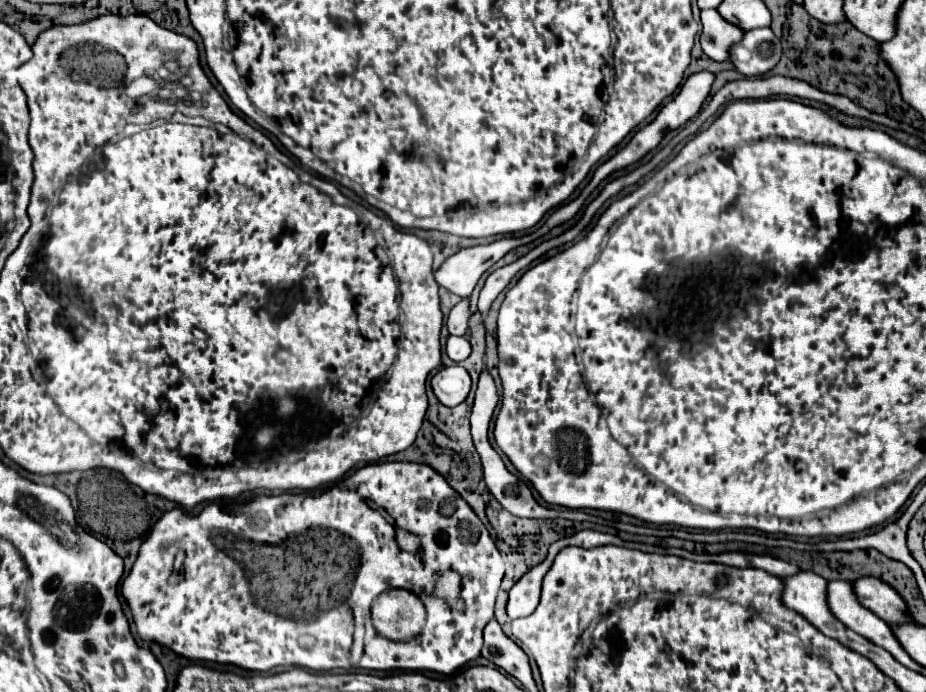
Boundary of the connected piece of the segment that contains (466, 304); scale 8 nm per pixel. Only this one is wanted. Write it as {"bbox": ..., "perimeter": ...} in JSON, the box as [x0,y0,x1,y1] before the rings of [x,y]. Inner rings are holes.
{"bbox":[447,298,470,336],"perimeter":[[[465,298],[454,306],[449,314],[447,326],[451,335],[464,336],[468,330],[470,316],[470,301]]]}

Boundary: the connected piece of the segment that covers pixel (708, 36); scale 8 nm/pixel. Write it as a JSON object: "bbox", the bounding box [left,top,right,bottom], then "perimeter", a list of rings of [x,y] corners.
{"bbox":[700,9,744,61],"perimeter":[[[704,9],[700,17],[702,17],[702,35],[700,35],[702,51],[714,61],[726,61],[730,47],[742,39],[744,31],[724,21],[716,9]]]}

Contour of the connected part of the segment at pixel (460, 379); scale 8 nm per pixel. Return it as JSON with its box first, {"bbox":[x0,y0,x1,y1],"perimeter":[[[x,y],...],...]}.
{"bbox":[432,365,470,407],"perimeter":[[[450,365],[440,369],[432,381],[432,391],[438,397],[438,401],[446,407],[456,407],[460,405],[470,391],[470,375],[464,367],[460,365]]]}

